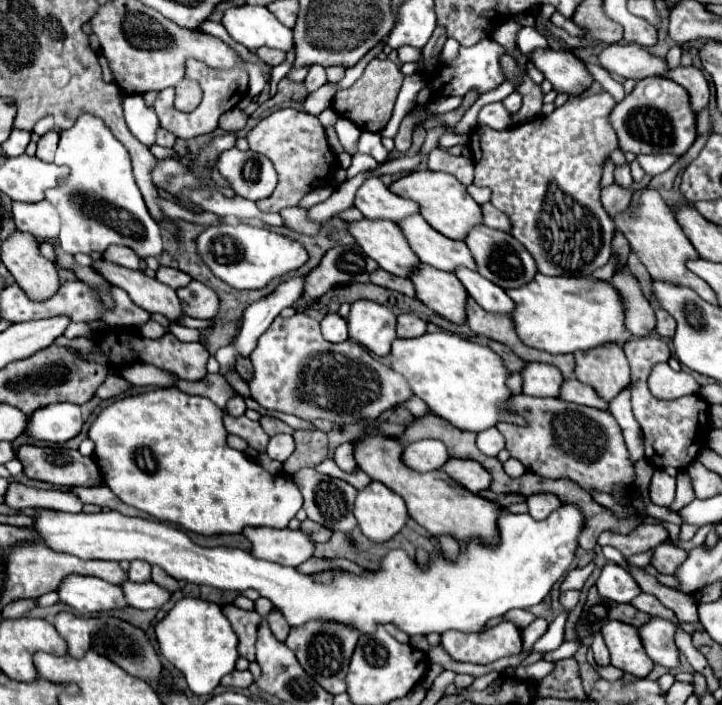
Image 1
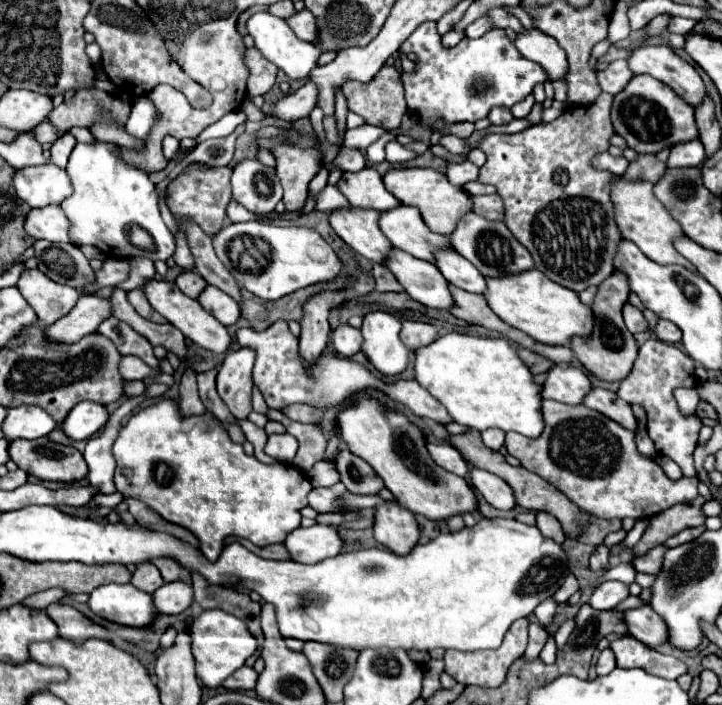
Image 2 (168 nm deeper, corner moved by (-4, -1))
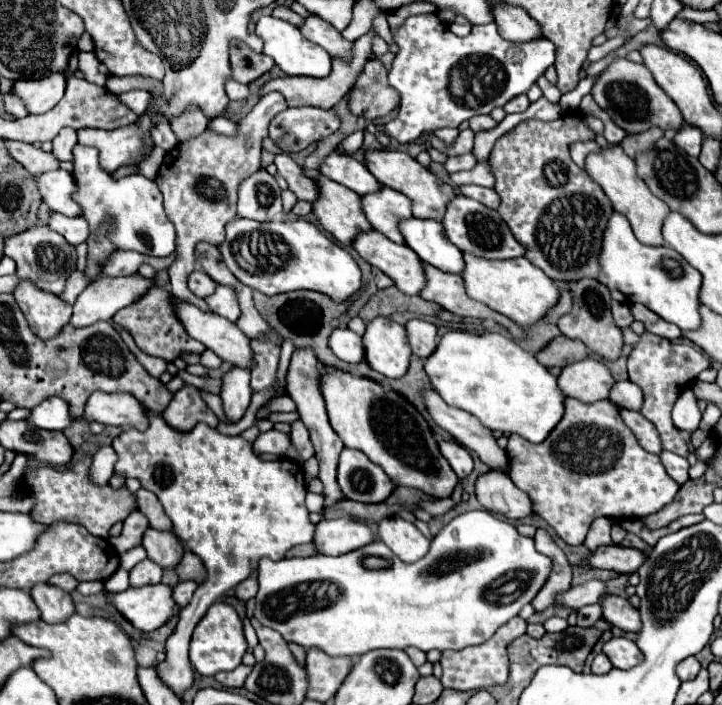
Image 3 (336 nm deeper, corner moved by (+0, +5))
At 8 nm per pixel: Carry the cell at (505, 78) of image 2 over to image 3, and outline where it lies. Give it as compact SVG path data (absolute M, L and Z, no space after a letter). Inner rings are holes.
M436 13L419 14L413 15L413 17L407 17L407 19L403 21L403 25L393 33L393 41L399 45L399 53L395 55L393 67L391 67L391 71L389 71L389 85L399 93L401 101L399 101L397 117L391 119L389 125L385 125L385 133L391 135L391 137L395 137L399 143L411 143L411 141L415 141L415 139L417 139L421 133L425 133L425 131L435 131L435 129L441 129L441 127L459 127L461 121L467 121L467 119L471 119L473 115L491 113L495 107L503 107L509 99L513 99L513 97L517 97L517 95L521 95L521 93L527 93L527 89L537 81L537 77L543 75L545 69L547 69L549 65L555 63L555 45L553 45L549 39L545 39L545 37L539 37L539 39L533 39L533 41L525 41L525 43L505 41L505 39L501 39L501 35L497 33L495 23L477 25L477 27L473 27L471 35L467 35L467 37L457 37L455 33L451 33L451 31L447 29L447 25L445 25L443 21L439 21L439 17L437 17Z

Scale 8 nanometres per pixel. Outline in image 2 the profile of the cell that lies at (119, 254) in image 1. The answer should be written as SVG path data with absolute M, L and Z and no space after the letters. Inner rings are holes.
M107 257L103 267L97 271L97 279L95 279L95 285L91 287L85 287L83 293L89 293L89 291L97 291L101 287L111 287L111 285L119 285L123 283L127 277L129 277L129 261L123 259L123 257Z

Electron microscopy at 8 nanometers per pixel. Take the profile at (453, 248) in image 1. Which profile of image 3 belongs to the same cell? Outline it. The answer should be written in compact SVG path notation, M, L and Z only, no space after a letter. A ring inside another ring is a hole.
M381 187L375 193L361 195L361 207L371 223L371 227L395 243L403 243L399 233L399 217L411 217L411 201L393 191L391 187Z

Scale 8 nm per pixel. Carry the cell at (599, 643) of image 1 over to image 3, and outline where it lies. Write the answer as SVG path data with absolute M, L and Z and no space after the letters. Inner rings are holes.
M603 653L595 655L593 665L591 665L591 673L595 673L595 675L605 675L605 673L609 673L611 669L613 669L613 665L611 665L611 661L607 661L607 657L605 657Z

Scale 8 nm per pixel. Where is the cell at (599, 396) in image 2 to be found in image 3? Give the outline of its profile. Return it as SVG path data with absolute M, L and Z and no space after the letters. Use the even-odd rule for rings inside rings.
M621 409L621 417L623 421L627 423L627 427L635 433L637 441L641 443L641 447L649 453L655 453L659 455L663 451L661 447L661 439L659 439L659 433L655 429L655 425L651 421L647 421L641 413L637 411L627 411L627 409Z

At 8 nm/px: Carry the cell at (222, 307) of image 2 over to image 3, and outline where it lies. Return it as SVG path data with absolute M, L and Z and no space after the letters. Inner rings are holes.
M219 285L217 291L205 299L211 307L213 313L229 319L229 321L237 321L239 315L241 315L241 309L239 309L239 301L237 301L237 293L235 289L227 287L227 285Z

